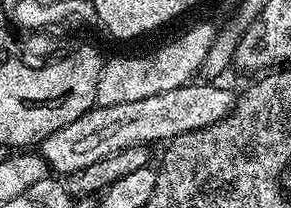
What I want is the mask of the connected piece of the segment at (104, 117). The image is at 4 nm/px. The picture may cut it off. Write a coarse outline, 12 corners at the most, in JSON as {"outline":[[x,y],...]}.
{"outline":[[187,86],[96,106],[38,144],[67,176],[218,124],[237,95]]}

